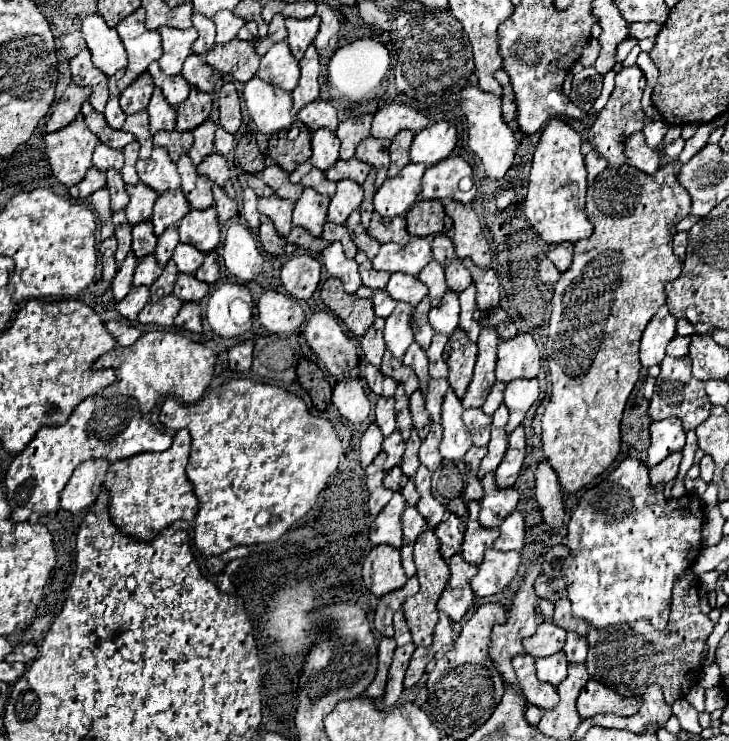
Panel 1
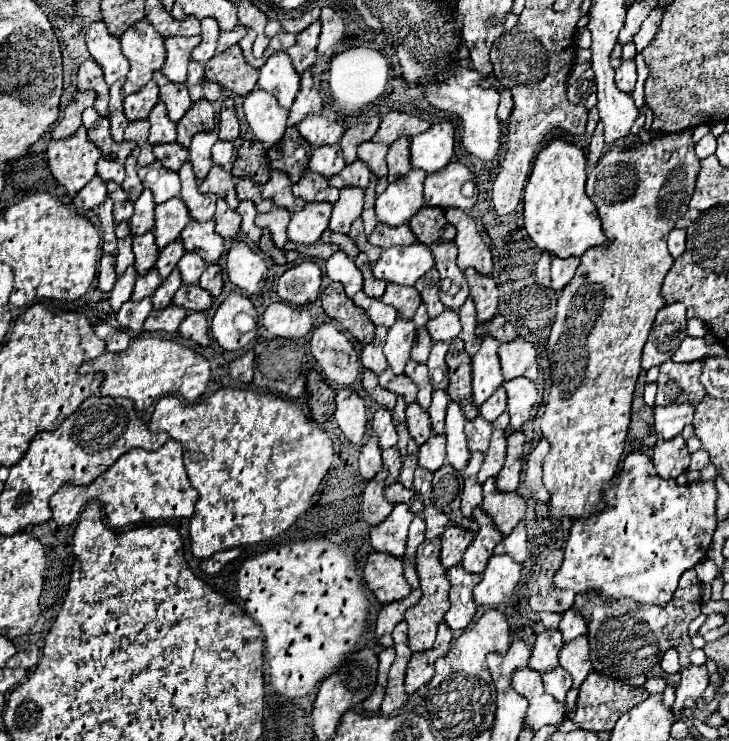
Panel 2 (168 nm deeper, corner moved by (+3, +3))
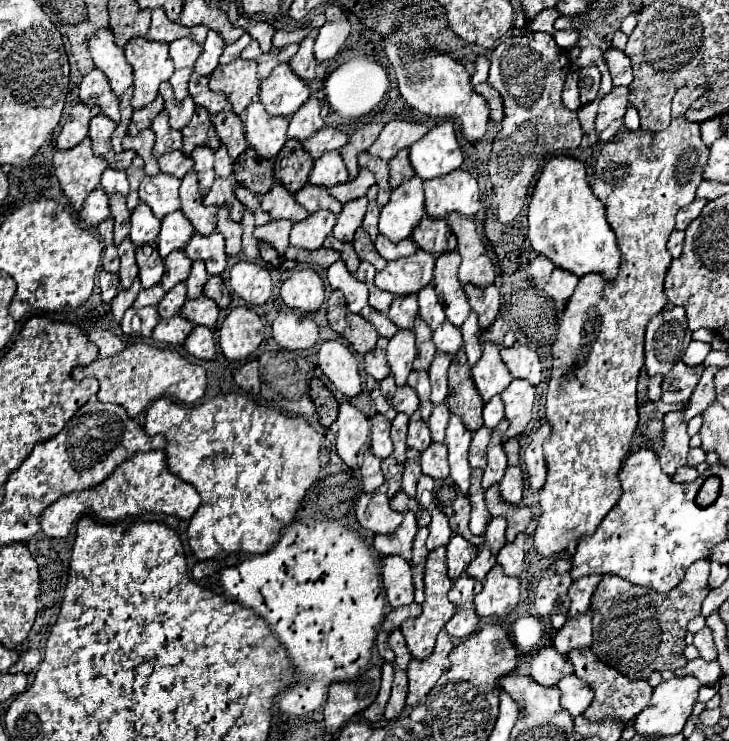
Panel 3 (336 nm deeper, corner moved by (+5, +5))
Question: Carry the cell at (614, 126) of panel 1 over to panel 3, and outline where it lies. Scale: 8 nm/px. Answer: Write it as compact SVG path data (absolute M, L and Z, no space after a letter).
M610 48L604 52L604 58L606 58L608 70L612 74L612 84L614 86L630 86L634 76L632 76L632 66L628 62L628 56L620 50Z

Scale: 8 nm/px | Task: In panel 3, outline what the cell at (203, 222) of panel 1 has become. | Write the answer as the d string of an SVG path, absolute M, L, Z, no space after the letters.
M212 232L208 236L192 234L188 240L188 246L184 248L190 260L202 260L206 264L206 270L210 276L222 274L226 268L226 252L224 252L224 238L218 232Z

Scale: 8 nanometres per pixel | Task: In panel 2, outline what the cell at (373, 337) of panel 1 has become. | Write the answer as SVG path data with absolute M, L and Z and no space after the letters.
M378 326L376 328L376 336L374 336L374 342L372 344L366 344L362 348L362 366L372 370L376 376L380 376L388 364L386 364L386 358L382 354L382 348L384 348L384 342L386 342L386 328Z

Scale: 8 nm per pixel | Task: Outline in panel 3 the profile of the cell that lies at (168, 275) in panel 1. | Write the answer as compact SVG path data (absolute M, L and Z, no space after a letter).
M178 282L172 290L166 292L166 296L162 298L162 302L156 306L158 314L162 318L170 318L170 316L178 314L180 306L184 304L184 300L186 300L186 286L184 286L184 282Z

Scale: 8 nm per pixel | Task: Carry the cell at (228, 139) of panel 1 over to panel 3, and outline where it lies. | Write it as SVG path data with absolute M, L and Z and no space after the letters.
M220 144L220 148L214 152L214 156L216 156L216 160L214 160L214 172L216 172L216 176L222 176L222 178L230 176L232 174L232 158L228 156L226 146Z

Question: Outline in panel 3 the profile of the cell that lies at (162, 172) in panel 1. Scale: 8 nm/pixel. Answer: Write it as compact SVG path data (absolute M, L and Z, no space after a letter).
M162 172L156 176L146 176L140 184L140 198L152 208L156 218L164 218L168 212L180 210L178 186L180 180L176 176Z

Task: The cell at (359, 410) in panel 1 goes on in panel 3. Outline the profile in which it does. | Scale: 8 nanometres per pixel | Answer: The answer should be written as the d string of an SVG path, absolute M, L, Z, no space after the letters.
M340 402L340 412L338 412L336 424L338 424L336 452L348 466L354 468L354 466L358 466L358 454L370 434L368 420L350 402Z

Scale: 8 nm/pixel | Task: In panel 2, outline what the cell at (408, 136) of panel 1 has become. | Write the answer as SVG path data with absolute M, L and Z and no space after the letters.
M402 136L398 138L386 156L388 162L388 182L396 182L400 176L404 176L412 164L410 164L410 138Z

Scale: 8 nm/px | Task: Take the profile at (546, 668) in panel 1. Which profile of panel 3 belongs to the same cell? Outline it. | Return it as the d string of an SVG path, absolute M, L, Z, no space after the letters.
M570 674L568 678L560 678L560 682L556 684L556 688L560 690L562 698L560 698L560 704L572 714L572 716L578 716L582 714L590 702L592 702L592 690L580 680L576 678L574 674Z

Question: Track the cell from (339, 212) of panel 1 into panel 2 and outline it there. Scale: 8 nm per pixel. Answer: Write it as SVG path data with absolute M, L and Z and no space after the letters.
M342 188L340 200L334 204L334 212L330 218L330 228L340 234L348 234L352 222L360 218L364 206L364 190L360 188Z

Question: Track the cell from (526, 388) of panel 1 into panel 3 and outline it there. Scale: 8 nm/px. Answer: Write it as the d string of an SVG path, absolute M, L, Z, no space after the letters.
M512 380L510 386L500 394L506 410L506 418L510 422L508 430L504 432L504 440L520 436L530 422L532 406L535 402L536 388L526 380Z

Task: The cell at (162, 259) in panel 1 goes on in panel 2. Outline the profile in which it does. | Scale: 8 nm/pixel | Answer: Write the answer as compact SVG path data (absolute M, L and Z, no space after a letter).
M176 240L174 244L166 246L162 252L160 252L160 258L158 258L158 264L156 264L156 270L160 272L162 278L168 278L170 272L176 268L178 260L182 258L184 254L184 246L180 240Z

